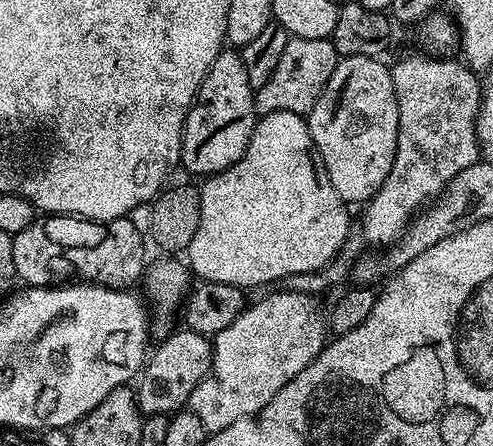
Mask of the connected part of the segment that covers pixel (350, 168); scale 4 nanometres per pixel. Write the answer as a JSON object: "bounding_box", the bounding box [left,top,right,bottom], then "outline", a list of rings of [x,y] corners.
{"bounding_box":[308,55,399,205],"outline":[[[371,55],[338,58],[331,81],[308,113],[309,132],[319,162],[335,193],[346,204],[364,205],[383,185],[390,172],[399,133],[399,101],[393,72]]]}

